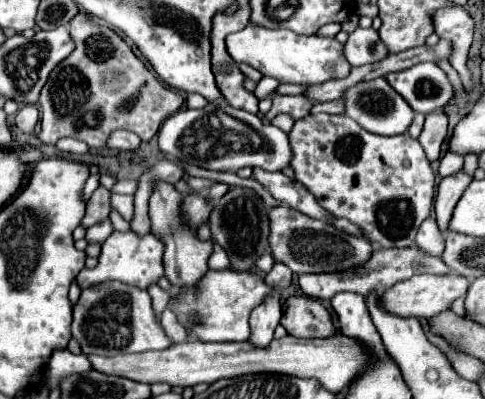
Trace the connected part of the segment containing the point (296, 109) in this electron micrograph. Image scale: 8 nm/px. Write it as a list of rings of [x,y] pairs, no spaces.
[[[273,92],[271,94],[271,100],[273,100],[273,110],[269,110],[265,114],[267,120],[273,120],[281,112],[287,112],[295,120],[299,120],[299,118],[307,116],[311,112],[313,104],[315,104],[315,102],[307,102],[307,98],[303,98],[303,96],[283,96],[279,92]]]

